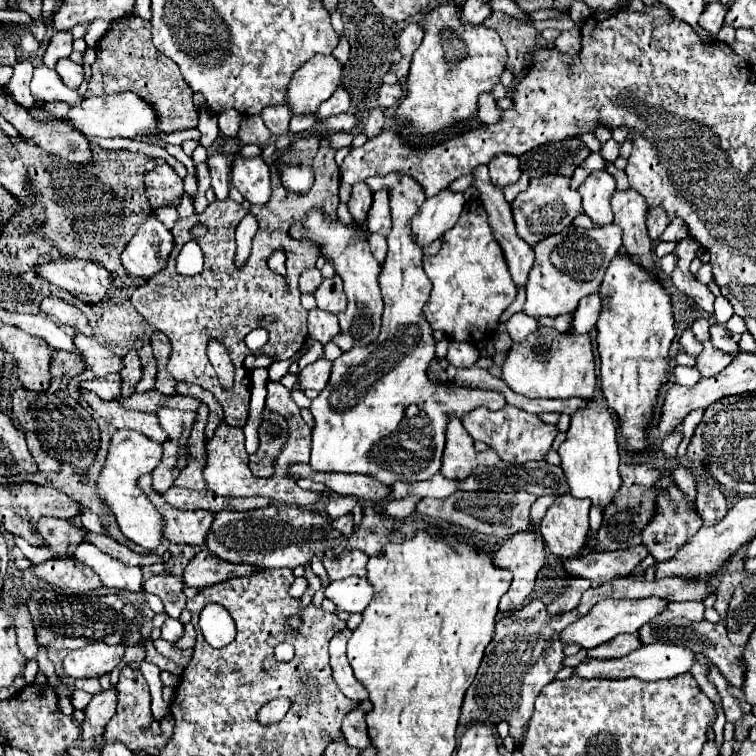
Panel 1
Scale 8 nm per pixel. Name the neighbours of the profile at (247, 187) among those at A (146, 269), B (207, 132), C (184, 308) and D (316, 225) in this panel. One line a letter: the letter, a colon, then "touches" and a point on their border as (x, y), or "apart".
A: apart
B: apart
C: touches (271, 191)
D: apart

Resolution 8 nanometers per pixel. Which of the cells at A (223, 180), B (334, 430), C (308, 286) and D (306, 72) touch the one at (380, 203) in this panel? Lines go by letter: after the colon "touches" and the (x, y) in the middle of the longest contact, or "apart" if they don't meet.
A: apart
B: touches (389, 207)
C: apart
D: apart

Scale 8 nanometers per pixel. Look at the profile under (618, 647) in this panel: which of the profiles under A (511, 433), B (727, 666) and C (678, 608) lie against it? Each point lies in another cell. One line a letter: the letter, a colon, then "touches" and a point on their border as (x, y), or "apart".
A: apart
B: touches (640, 638)
C: apart

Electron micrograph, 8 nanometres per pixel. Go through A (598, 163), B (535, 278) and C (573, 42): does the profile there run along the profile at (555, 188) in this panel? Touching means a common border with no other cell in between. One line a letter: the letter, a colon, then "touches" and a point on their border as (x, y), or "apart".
A: touches (571, 186)
B: touches (553, 234)
C: apart

